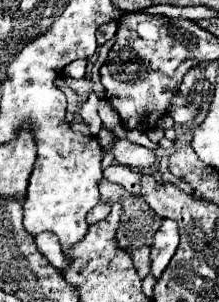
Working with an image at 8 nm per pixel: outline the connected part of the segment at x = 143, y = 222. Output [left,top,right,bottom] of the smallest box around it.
[99,180,161,278]

